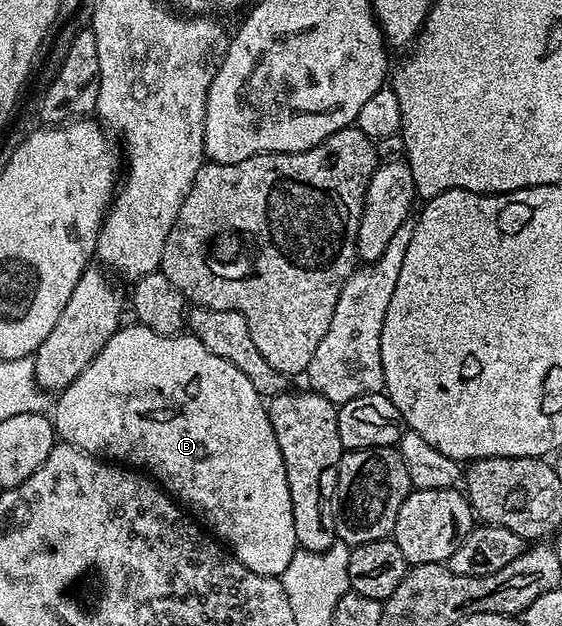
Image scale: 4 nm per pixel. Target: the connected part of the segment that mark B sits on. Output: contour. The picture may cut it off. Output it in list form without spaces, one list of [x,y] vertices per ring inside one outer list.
[[[137,324],[119,328],[108,340],[108,344],[104,344],[96,360],[92,360],[92,364],[88,364],[88,368],[84,368],[84,372],[80,372],[80,376],[76,376],[76,380],[72,380],[72,384],[68,384],[57,398],[52,406],[52,421],[55,435],[61,441],[78,446],[84,453],[92,454],[96,458],[109,460],[114,464],[125,464],[139,472],[145,472],[187,511],[194,512],[194,509],[198,509],[202,513],[201,521],[213,531],[217,541],[224,544],[225,549],[229,550],[240,564],[252,568],[252,572],[278,578],[286,571],[288,564],[292,564],[292,556],[300,547],[296,540],[296,524],[292,524],[292,496],[288,488],[288,476],[284,472],[280,444],[276,444],[263,395],[258,394],[256,388],[252,388],[252,380],[248,380],[248,376],[244,376],[244,372],[240,372],[236,364],[216,356],[216,352],[208,352],[208,348],[204,348],[204,344],[200,344],[200,340],[196,340],[189,332],[175,335],[157,334],[148,327]]]

